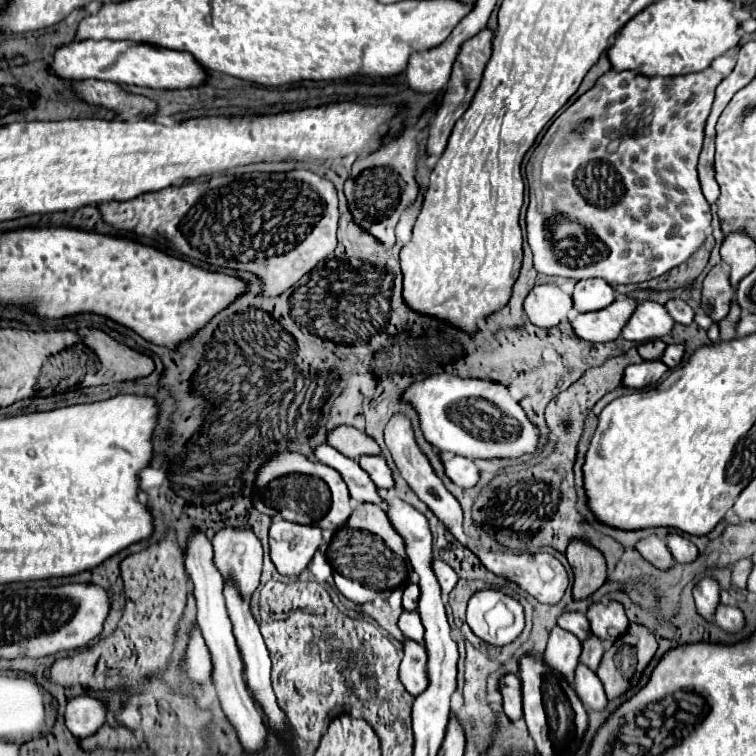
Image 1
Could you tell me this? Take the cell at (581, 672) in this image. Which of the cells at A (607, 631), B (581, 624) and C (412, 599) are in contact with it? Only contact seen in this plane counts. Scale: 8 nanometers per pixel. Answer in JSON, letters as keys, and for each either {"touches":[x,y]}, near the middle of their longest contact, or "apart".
{"A":"apart","B":"apart","C":"apart"}

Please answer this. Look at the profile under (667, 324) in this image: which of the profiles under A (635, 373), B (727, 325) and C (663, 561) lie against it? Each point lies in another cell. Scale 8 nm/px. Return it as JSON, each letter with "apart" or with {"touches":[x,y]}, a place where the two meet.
{"A":"apart","B":"apart","C":"apart"}

